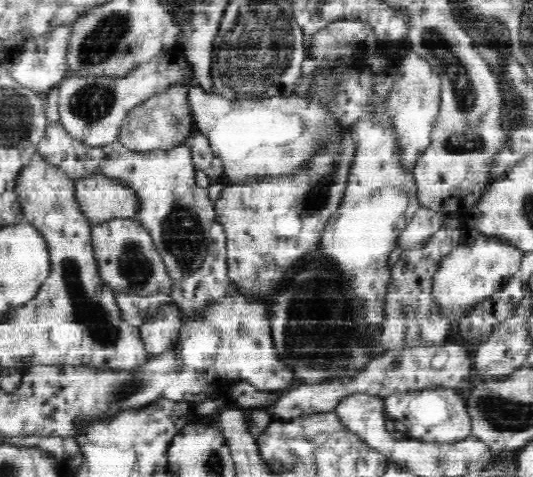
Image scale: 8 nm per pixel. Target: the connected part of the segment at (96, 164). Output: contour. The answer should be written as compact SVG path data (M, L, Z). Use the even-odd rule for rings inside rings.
M58 121L48 123L41 138L37 156L49 165L57 166L70 178L80 179L92 174L103 174L129 186L139 200L136 219L148 227L155 246L163 257L164 266L172 281L190 277L200 268L207 255L209 230L216 222L215 208L208 189L198 187L194 174L196 168L190 160L190 140L182 141L169 150L128 150L120 141L106 146L88 146L71 134Z

